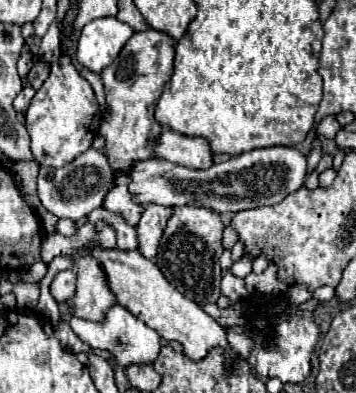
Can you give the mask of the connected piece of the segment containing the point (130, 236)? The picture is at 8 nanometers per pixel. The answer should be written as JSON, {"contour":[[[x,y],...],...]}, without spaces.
{"contour":[[[94,209],[88,215],[88,221],[100,221],[104,219],[106,223],[110,223],[116,229],[116,239],[118,239],[118,249],[120,251],[138,251],[138,239],[136,239],[136,229],[130,227],[120,215],[110,213],[106,209]]]}

